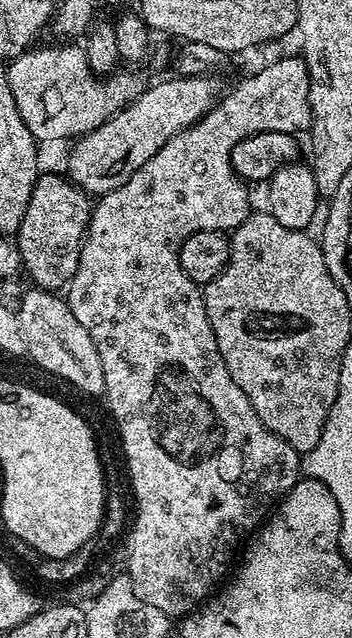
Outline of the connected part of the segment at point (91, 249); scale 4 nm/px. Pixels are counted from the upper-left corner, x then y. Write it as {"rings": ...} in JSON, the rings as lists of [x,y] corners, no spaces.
{"rings":[[[301,56],[282,57],[279,61],[264,66],[259,73],[247,81],[240,82],[227,97],[225,94],[196,124],[180,131],[180,135],[176,135],[160,151],[156,151],[156,155],[152,155],[152,159],[148,159],[148,163],[144,163],[144,167],[140,167],[140,171],[136,171],[128,179],[128,183],[116,187],[116,191],[103,193],[97,198],[90,213],[90,226],[86,229],[86,238],[82,241],[80,263],[76,267],[76,275],[68,286],[68,294],[70,293],[68,304],[72,315],[76,315],[76,319],[80,319],[80,327],[84,327],[88,335],[92,335],[92,343],[96,343],[96,351],[100,355],[100,367],[104,367],[106,388],[104,400],[110,408],[111,415],[114,416],[115,423],[118,424],[118,433],[122,436],[122,449],[126,452],[126,465],[130,468],[130,485],[134,488],[132,501],[133,504],[134,501],[138,504],[138,514],[135,517],[133,514],[132,524],[124,537],[124,542],[126,541],[124,569],[132,583],[132,591],[136,591],[140,600],[148,603],[148,607],[156,607],[156,611],[164,611],[171,619],[181,619],[195,612],[227,580],[244,542],[267,520],[271,510],[285,498],[290,488],[300,479],[300,454],[288,442],[280,439],[280,435],[264,427],[248,395],[244,395],[244,391],[240,391],[240,387],[232,379],[216,347],[216,335],[212,331],[212,323],[208,323],[203,290],[186,274],[180,261],[181,247],[184,239],[188,239],[188,235],[196,235],[196,231],[209,229],[233,231],[250,216],[252,206],[250,206],[250,193],[246,190],[249,189],[247,182],[238,176],[230,162],[236,143],[257,133],[272,131],[298,135],[301,134],[301,129],[309,130],[311,125],[310,71],[305,60]]]}

